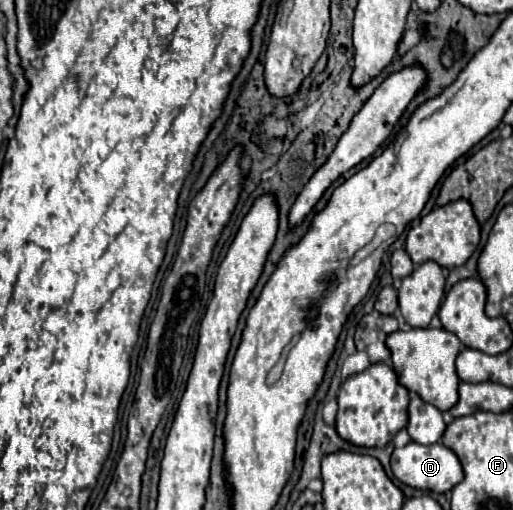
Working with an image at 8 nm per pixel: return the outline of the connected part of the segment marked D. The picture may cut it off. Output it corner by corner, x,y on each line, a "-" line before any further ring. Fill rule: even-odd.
409,442
403,448
395,448
391,454
391,472
399,482
403,482
411,488
437,492
437,494
451,490
455,484
459,484
463,480
463,468
461,468
459,458
455,456
453,450
449,450
441,442
429,444
429,446

